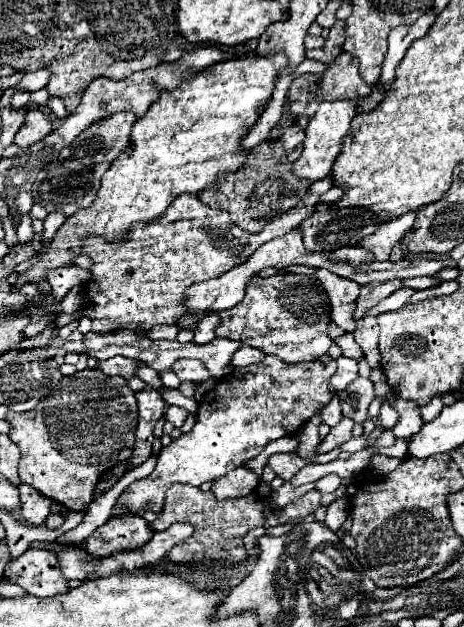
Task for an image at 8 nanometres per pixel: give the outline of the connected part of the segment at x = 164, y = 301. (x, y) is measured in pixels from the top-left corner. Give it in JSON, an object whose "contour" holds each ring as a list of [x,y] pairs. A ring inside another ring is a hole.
{"contour":[[[306,192],[304,204],[296,212],[278,216],[266,224],[262,232],[248,234],[240,230],[224,210],[212,210],[204,206],[198,196],[182,194],[162,214],[160,220],[134,224],[130,238],[124,242],[112,242],[104,246],[104,238],[84,240],[84,254],[94,260],[90,268],[92,278],[84,286],[86,306],[84,316],[92,320],[94,332],[116,332],[138,330],[148,332],[156,324],[176,324],[180,320],[180,300],[184,290],[196,282],[218,278],[230,268],[242,264],[252,256],[264,242],[284,236],[308,218],[318,204],[318,196]]]}

